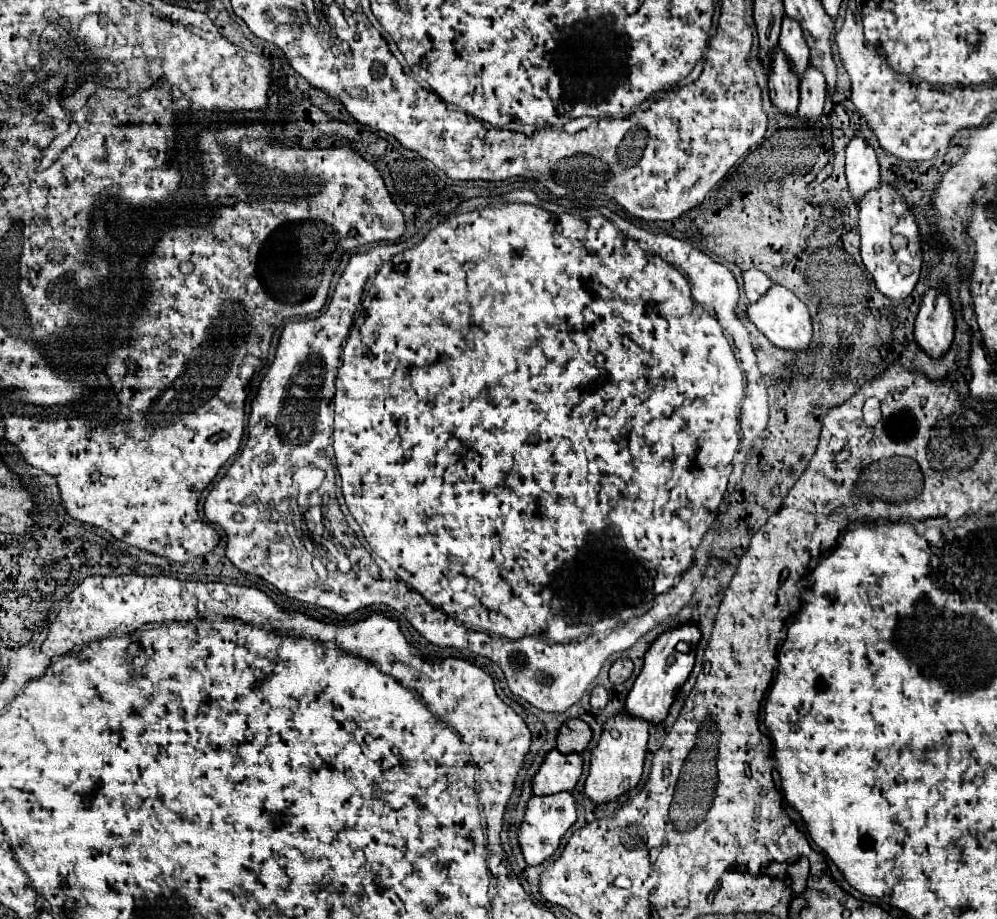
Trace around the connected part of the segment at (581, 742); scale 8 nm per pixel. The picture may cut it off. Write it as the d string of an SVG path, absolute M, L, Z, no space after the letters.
M568 719L556 737L556 749L560 753L580 753L592 739L590 727L582 719Z

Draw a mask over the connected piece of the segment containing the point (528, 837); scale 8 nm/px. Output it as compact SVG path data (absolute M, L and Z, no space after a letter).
M568 791L548 797L530 797L518 829L518 845L522 849L524 861L528 865L540 865L548 857L552 857L560 845L562 835L574 825L574 821L576 821L576 805L574 805L574 797Z

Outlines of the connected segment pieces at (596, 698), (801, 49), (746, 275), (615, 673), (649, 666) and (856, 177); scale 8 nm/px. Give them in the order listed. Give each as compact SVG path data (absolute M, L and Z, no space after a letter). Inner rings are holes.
M594 687L592 689L592 693L590 693L590 705L594 707L594 709L602 709L602 707L606 707L606 703L608 703L608 693L606 693L606 689L604 687Z
M782 19L782 33L780 33L780 49L788 55L794 71L798 77L804 75L806 71L806 63L808 63L808 55L810 49L806 47L806 39L802 35L802 27L798 27L798 23L794 23L794 19Z
M760 269L744 271L742 279L744 279L744 293L746 293L750 303L758 301L770 289L770 285L772 285L772 281Z
M618 659L618 661L614 661L612 667L610 667L610 681L612 681L614 685L624 683L626 679L630 679L632 667L634 667L634 665L632 665L630 659Z
M684 623L680 627L674 627L670 631L664 631L662 635L656 637L656 641L650 645L646 657L644 657L644 667L628 695L628 701L626 701L626 713L634 715L634 717L642 717L650 723L662 723L668 715L668 709L674 701L674 695L676 691L684 685L684 681L688 679L692 667L694 667L694 653L678 653L676 651L676 645L678 641L688 641L690 645L694 645L694 641L698 643L702 637L700 633L700 627L694 625L694 623ZM668 657L674 657L674 663L668 663Z
M856 133L846 147L846 177L850 193L856 201L866 191L878 187L880 181L878 157L862 133Z

